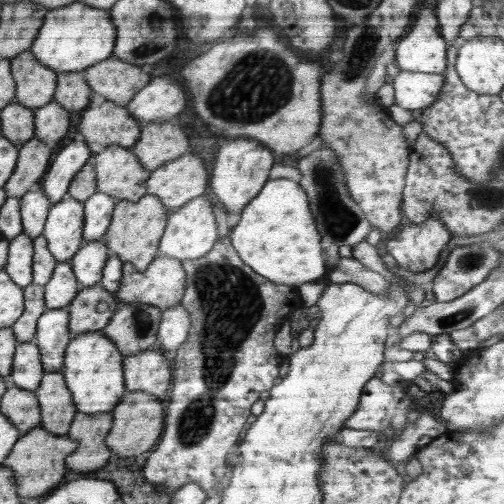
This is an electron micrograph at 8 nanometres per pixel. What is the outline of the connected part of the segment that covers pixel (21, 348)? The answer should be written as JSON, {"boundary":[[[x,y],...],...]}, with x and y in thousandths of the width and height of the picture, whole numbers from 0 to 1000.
{"boundary":[[[65,677],[34,685],[18,742],[18,762],[69,776],[83,758],[87,740],[77,685]]]}

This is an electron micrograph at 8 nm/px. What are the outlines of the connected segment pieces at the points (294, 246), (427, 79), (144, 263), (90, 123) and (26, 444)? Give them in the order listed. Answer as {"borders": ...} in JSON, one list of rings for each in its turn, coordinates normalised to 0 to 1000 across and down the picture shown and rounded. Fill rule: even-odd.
{"borders":[[[[540,349],[480,417],[480,437],[460,454],[456,476],[472,508],[536,560],[593,567],[651,546],[653,530],[639,512],[643,496],[607,381],[583,357]]],[[[794,141],[778,165],[784,206],[806,218],[847,214],[865,202],[877,167],[877,147]]],[[[290,385],[270,401],[246,395],[232,399],[220,425],[218,448],[204,470],[218,496],[218,508],[234,508],[242,520],[262,522],[278,540],[290,538],[312,508],[335,423],[317,391],[306,385]]],[[[210,198],[194,214],[173,216],[159,246],[159,264],[167,268],[169,282],[175,288],[194,284],[214,294],[230,286],[244,294],[260,296],[276,280],[276,272],[282,268],[284,248],[284,242],[260,228],[256,216],[250,216],[244,208]]],[[[75,845],[36,873],[24,887],[24,901],[16,903],[16,913],[8,913],[12,927],[24,929],[30,937],[30,952],[38,958],[38,982],[71,988],[79,980],[91,980],[95,972],[111,968],[123,956],[123,944],[131,937],[127,913],[139,897],[155,893],[157,875],[143,871],[135,863],[111,865],[97,859],[93,851]]]]}

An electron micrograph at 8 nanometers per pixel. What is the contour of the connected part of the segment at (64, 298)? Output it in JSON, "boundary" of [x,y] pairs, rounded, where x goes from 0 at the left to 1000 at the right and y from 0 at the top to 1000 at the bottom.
{"boundary":[[[113,518],[99,556],[89,563],[89,605],[95,613],[135,607],[157,583],[157,558],[137,518]]]}

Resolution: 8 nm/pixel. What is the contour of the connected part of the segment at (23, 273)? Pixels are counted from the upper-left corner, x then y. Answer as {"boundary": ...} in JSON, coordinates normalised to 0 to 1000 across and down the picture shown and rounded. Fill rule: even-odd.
{"boundary":[[[44,460],[20,482],[20,506],[6,534],[40,569],[54,569],[65,552],[65,476]]]}

